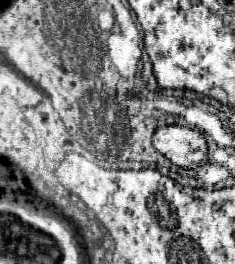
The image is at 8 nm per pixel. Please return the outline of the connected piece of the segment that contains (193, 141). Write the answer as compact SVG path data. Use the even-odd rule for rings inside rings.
M161 126L153 134L153 146L181 168L199 168L207 162L205 136L187 126Z

